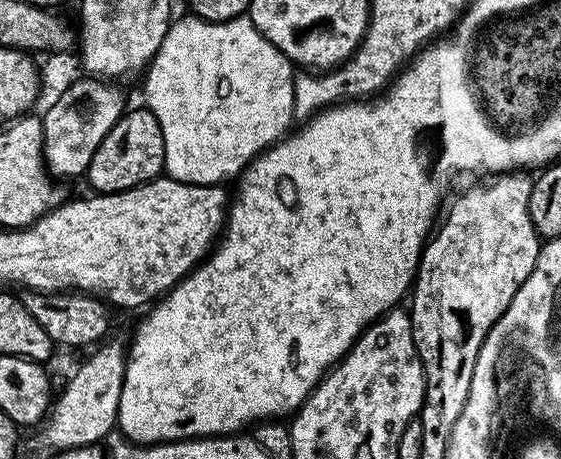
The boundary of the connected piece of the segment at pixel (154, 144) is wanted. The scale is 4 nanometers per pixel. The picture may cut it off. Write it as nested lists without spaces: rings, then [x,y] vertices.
[[[130,108],[112,128],[112,132],[104,136],[100,148],[96,148],[96,156],[92,156],[84,178],[85,181],[90,181],[91,191],[99,194],[115,194],[151,182],[163,173],[165,164],[164,136],[160,132],[156,116],[152,116],[152,112],[145,108],[139,110]]]

